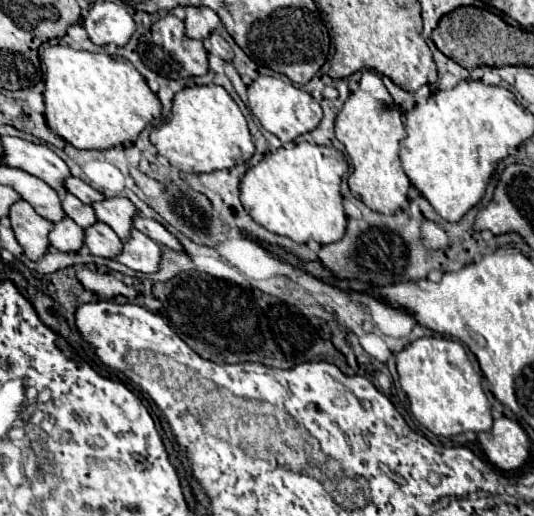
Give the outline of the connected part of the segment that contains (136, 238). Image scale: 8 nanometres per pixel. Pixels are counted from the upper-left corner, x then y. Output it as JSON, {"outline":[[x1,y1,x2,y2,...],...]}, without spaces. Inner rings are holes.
{"outline":[[134,229,132,235,126,241,122,241,122,253,116,257,116,261,134,271,154,273,158,271,160,257,160,245]]}

